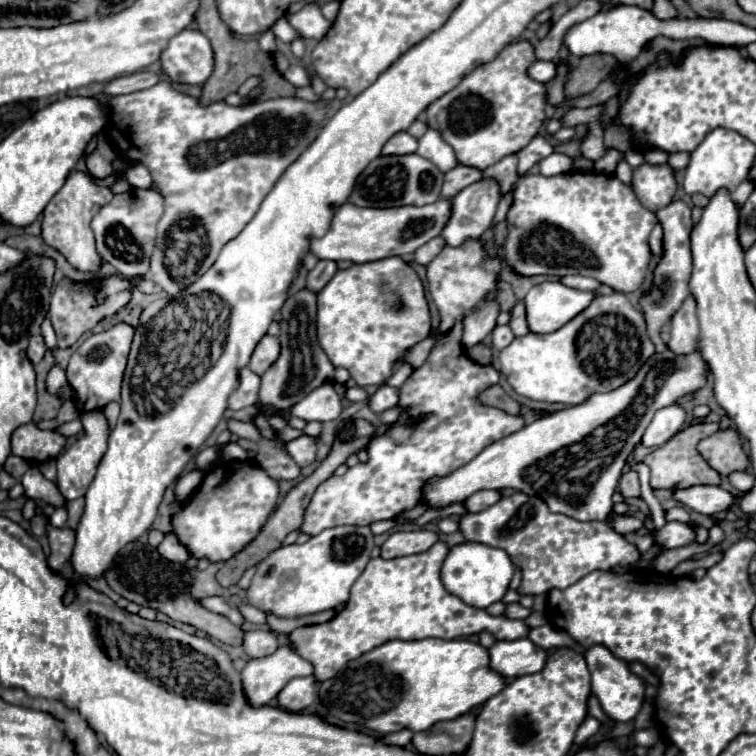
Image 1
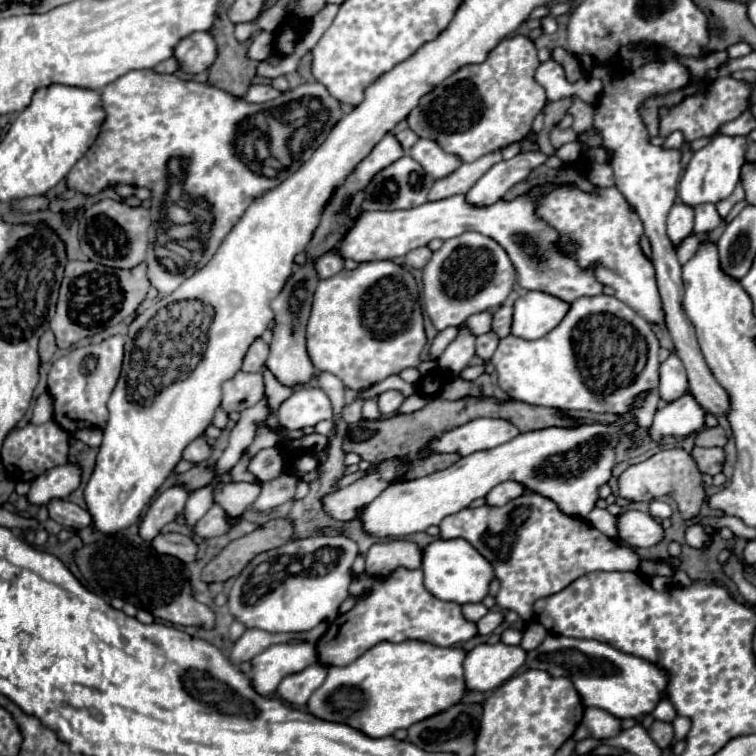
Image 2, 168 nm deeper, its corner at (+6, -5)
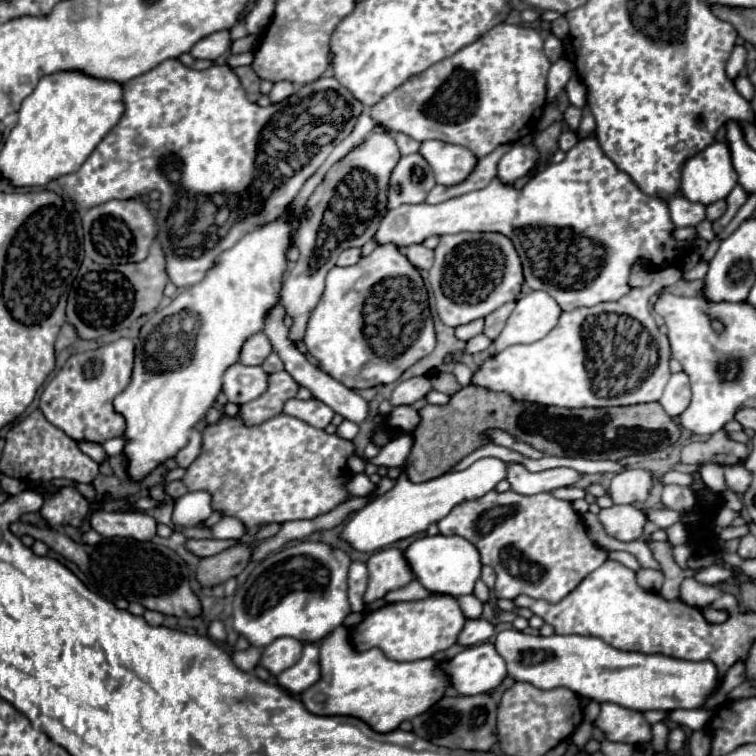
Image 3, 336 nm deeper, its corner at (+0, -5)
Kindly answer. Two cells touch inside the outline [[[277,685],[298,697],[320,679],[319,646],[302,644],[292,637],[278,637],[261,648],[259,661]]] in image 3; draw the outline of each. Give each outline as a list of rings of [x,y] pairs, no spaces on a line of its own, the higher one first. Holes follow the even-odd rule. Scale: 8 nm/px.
[[[278,637],[261,648],[259,664],[275,677],[301,659],[301,653],[303,653],[303,644],[300,641],[292,637]]]
[[[314,643],[303,644],[303,653],[292,667],[282,671],[273,680],[277,685],[298,697],[305,689],[320,679],[319,646]]]

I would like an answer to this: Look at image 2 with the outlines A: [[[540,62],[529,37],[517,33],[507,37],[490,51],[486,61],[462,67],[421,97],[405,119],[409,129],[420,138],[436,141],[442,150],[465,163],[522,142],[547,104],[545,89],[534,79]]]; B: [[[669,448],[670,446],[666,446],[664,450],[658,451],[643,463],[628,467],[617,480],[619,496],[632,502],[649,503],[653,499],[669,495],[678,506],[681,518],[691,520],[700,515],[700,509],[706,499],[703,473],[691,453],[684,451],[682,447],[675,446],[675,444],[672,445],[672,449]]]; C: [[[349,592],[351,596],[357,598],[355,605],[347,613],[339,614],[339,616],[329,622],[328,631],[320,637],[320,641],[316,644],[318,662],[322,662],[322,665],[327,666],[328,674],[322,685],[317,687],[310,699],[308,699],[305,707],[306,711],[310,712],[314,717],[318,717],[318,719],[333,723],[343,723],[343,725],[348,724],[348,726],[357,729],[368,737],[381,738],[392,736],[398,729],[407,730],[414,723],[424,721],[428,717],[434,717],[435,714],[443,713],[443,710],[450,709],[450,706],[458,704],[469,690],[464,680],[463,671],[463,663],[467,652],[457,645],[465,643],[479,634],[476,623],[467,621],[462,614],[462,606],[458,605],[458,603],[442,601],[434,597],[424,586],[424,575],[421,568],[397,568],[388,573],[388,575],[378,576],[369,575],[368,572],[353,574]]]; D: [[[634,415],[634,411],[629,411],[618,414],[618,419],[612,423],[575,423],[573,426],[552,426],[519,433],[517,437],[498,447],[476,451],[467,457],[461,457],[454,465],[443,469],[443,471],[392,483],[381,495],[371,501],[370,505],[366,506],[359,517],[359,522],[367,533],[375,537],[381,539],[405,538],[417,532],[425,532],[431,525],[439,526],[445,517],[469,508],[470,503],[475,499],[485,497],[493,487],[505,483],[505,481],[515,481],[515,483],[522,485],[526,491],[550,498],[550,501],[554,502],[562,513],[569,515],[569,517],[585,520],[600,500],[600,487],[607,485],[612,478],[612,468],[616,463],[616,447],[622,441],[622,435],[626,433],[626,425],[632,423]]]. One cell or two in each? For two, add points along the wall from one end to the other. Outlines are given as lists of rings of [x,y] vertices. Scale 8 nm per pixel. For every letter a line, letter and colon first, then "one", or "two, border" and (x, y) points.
A: one
B: one
C: two, border (456, 645), (440, 646), (417, 639), (399, 642), (382, 640), (352, 662), (328, 668)
D: one

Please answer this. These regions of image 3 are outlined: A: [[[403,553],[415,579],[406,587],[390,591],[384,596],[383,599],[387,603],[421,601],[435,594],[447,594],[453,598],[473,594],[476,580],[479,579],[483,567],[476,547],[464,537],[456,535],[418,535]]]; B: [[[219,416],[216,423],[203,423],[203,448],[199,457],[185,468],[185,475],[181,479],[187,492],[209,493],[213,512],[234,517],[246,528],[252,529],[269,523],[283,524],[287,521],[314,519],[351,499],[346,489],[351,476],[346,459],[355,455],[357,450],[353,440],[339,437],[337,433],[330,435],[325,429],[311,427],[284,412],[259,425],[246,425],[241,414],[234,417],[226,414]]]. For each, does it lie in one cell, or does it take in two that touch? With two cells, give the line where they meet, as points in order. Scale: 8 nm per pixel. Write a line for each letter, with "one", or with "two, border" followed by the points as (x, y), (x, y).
A: two, border (415, 577), (426, 588), (435, 593)
B: one

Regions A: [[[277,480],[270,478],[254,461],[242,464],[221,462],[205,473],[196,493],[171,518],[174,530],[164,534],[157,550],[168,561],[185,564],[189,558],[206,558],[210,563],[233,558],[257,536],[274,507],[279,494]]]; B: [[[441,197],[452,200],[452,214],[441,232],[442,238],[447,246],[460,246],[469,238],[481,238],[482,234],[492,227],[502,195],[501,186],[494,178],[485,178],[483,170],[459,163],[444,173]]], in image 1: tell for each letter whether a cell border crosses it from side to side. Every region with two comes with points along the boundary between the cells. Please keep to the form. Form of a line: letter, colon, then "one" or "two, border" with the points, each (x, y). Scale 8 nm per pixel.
A: two, border (173, 530), (183, 543), (192, 556)
B: two, border (483, 177), (470, 183), (450, 198)

